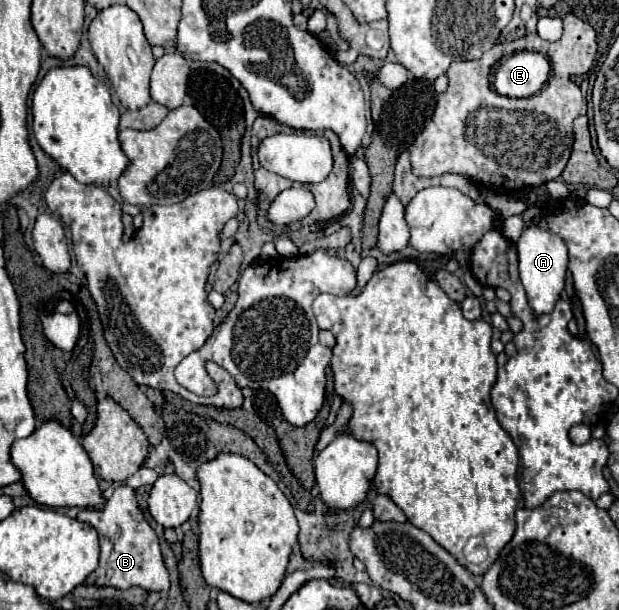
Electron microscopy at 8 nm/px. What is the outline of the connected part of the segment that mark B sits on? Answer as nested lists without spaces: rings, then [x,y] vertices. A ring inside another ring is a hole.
[[[122,485],[114,491],[114,495],[108,499],[104,511],[92,511],[84,509],[78,513],[78,521],[96,525],[100,533],[100,565],[98,569],[88,575],[86,585],[96,585],[96,587],[116,587],[116,589],[128,589],[128,587],[142,587],[146,591],[168,591],[170,581],[168,581],[168,571],[162,561],[160,553],[160,541],[154,529],[148,525],[144,519],[136,493],[132,487]],[[116,525],[118,525],[118,535],[116,535]]]

